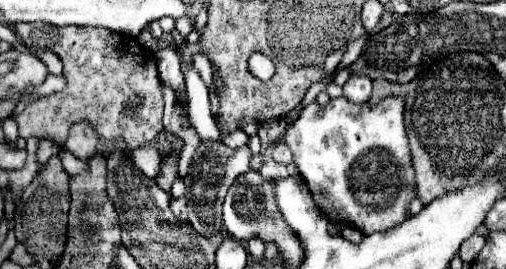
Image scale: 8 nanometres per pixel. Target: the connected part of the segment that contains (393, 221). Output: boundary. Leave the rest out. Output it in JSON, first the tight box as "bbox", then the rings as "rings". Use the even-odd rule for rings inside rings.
{"bbox":[284,96,416,236],"rings":[[[344,96],[332,98],[328,104],[308,104],[300,118],[288,126],[284,142],[294,154],[294,164],[308,184],[318,208],[334,222],[354,224],[364,236],[394,228],[406,220],[408,204],[416,198],[414,170],[410,162],[410,146],[404,130],[404,104],[400,98],[386,98],[378,106],[352,104]]]}

